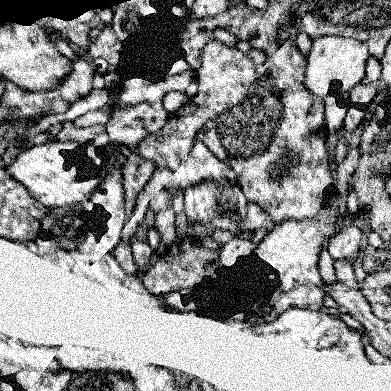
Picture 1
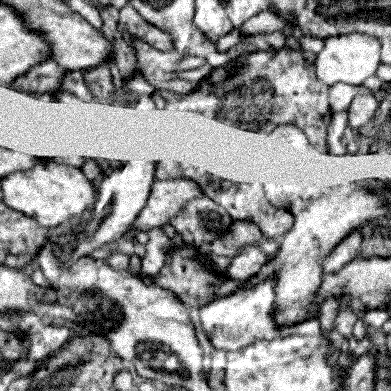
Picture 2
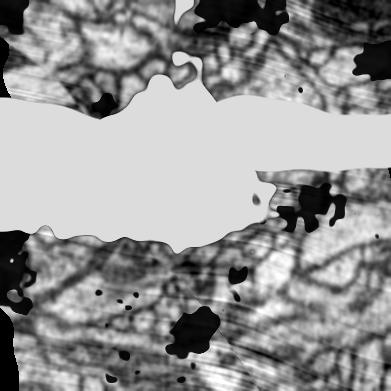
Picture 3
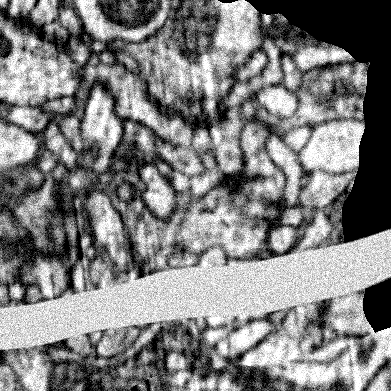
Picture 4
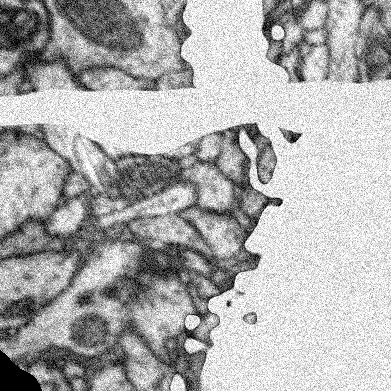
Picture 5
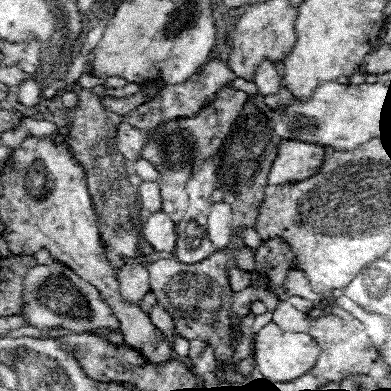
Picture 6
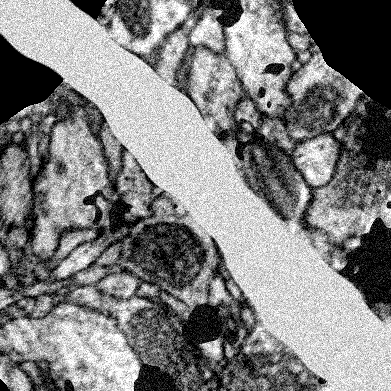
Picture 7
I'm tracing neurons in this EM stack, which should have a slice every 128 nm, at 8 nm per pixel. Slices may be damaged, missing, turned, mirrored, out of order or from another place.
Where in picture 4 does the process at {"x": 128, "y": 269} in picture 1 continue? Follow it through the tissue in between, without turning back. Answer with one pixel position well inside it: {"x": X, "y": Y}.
{"x": 48, "y": 273}

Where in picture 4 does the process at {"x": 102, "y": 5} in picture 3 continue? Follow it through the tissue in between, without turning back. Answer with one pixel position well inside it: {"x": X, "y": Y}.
{"x": 67, "y": 15}

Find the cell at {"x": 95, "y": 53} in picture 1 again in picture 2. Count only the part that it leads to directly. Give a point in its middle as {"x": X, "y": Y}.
{"x": 131, "y": 21}

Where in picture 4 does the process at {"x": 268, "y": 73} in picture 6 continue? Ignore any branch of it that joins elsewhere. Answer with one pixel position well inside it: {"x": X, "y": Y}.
{"x": 30, "y": 118}

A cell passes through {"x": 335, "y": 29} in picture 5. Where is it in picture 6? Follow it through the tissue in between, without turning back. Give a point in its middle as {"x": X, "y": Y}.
{"x": 41, "y": 198}

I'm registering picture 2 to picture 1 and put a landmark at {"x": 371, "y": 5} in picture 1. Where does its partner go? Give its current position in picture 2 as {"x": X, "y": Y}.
{"x": 373, "y": 4}

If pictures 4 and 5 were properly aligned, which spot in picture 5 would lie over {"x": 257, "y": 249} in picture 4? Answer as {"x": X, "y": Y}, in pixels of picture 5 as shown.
{"x": 293, "y": 41}

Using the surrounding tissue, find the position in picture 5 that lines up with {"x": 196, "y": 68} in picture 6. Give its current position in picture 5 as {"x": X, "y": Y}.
{"x": 127, "y": 242}

